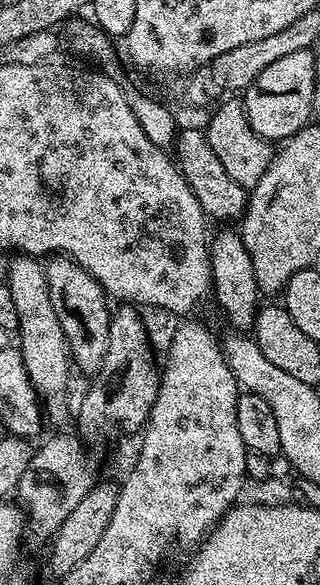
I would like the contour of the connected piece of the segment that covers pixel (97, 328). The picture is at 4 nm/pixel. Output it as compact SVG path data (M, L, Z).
M54 254L45 261L46 281L48 282L48 298L52 298L52 310L56 310L56 318L60 322L60 330L64 330L66 346L70 350L73 367L82 372L97 374L102 369L104 354L108 350L108 334L110 333L111 309L106 309L108 297L106 291L88 274L88 270L70 259L69 256Z

